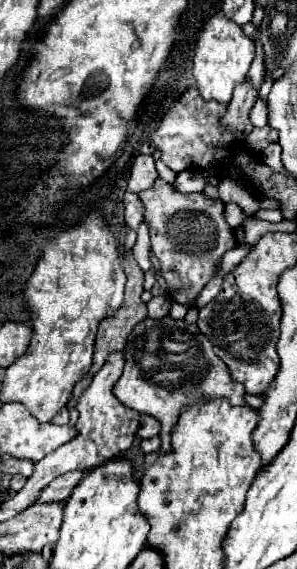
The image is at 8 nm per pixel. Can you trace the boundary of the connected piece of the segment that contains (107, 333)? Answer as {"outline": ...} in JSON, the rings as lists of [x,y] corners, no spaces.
{"outline":[[[124,252],[124,272],[128,276],[126,282],[126,292],[124,292],[124,302],[122,306],[106,316],[98,324],[98,334],[96,334],[96,352],[94,352],[94,364],[90,368],[92,374],[96,374],[104,362],[106,356],[112,352],[122,352],[128,334],[132,328],[142,322],[146,314],[146,304],[142,302],[142,284],[144,284],[144,272],[140,270],[138,262],[134,260],[132,252]]]}

